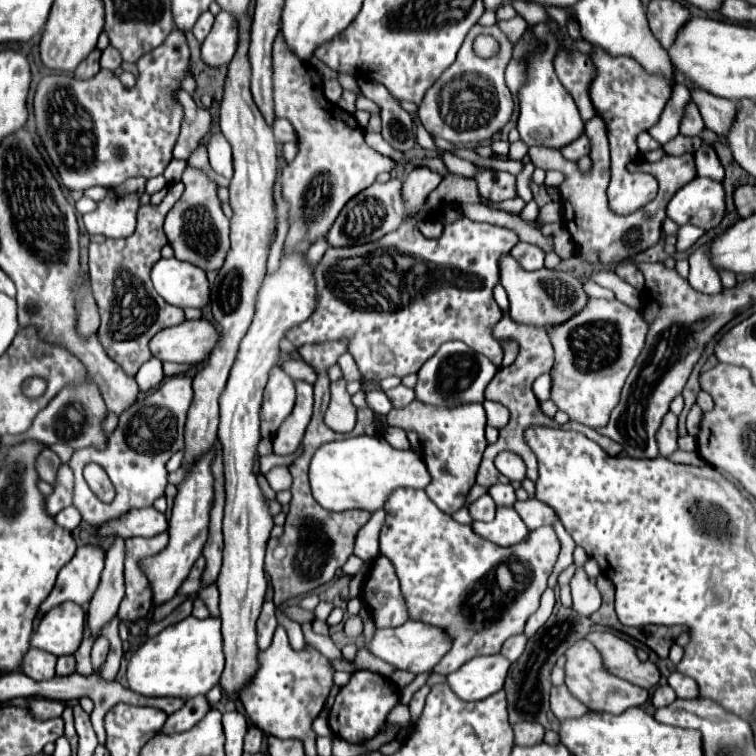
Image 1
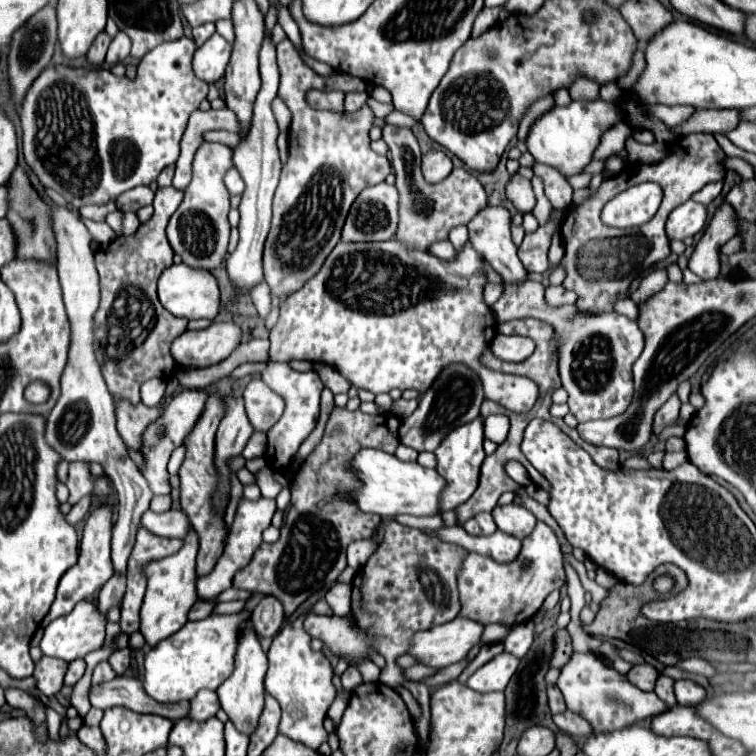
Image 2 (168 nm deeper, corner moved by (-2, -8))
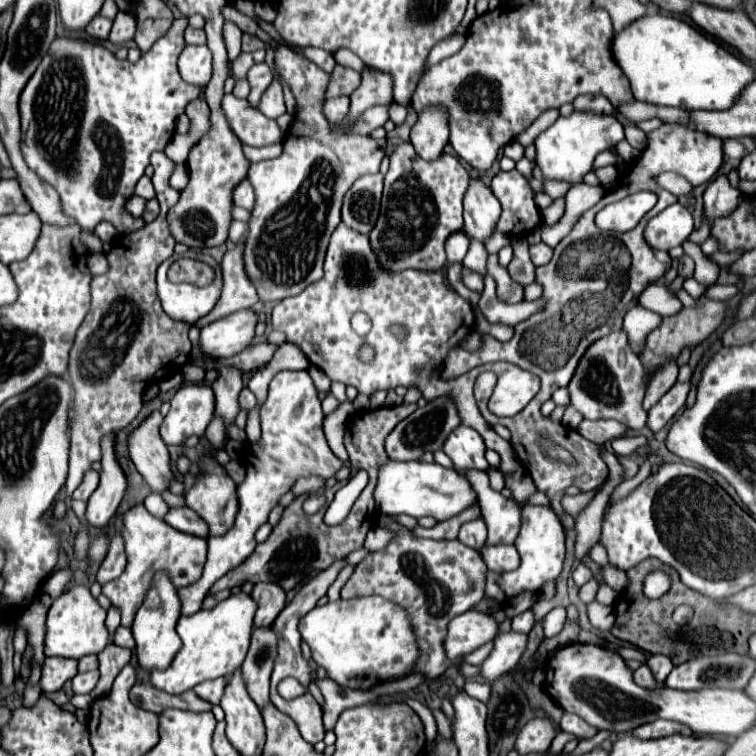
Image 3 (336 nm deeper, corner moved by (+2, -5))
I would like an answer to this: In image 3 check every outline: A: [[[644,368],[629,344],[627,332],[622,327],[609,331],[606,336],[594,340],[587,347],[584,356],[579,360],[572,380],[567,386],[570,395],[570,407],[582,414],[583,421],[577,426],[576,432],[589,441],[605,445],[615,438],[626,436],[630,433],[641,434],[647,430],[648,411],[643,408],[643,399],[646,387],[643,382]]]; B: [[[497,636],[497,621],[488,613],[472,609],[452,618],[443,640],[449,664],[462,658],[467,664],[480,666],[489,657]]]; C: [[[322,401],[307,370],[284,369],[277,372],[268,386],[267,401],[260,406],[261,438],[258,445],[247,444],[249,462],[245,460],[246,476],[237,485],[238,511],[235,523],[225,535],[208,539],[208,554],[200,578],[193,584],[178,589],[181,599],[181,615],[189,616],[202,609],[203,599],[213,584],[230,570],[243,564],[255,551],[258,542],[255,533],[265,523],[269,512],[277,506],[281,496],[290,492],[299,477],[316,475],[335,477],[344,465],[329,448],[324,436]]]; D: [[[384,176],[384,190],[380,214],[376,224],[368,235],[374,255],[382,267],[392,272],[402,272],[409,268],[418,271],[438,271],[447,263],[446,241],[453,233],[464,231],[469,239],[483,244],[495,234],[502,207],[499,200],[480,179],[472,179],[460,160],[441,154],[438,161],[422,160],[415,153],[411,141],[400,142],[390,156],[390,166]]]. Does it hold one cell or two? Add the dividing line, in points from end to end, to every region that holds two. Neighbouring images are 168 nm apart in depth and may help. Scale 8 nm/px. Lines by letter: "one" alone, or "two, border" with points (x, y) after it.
A: two, border (584, 419), (615, 419), (620, 421), (630, 432)
B: two, border (493, 641), (489, 640), (461, 657)
C: one
D: two, border (472, 179), (468, 183), (462, 200), (462, 230)

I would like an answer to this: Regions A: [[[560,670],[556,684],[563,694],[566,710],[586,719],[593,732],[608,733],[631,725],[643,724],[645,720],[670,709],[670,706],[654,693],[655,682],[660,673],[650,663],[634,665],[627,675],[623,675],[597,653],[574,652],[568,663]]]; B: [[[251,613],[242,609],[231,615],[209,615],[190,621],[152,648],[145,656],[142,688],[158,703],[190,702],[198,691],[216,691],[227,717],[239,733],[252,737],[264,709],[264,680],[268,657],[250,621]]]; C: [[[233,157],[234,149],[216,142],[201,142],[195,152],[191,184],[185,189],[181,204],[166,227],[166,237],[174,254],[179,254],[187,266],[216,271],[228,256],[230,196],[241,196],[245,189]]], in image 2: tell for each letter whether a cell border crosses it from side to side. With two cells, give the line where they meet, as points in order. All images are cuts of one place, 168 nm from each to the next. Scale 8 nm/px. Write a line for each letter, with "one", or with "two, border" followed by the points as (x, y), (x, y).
A: two, border (626, 675), (633, 684), (642, 690), (653, 691)
B: two, border (249, 620), (241, 626), (238, 645), (234, 654), (233, 670), (216, 690)
C: two, border (233, 165), (224, 174), (223, 178), (224, 185), (230, 195)

